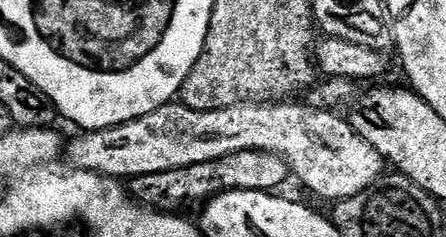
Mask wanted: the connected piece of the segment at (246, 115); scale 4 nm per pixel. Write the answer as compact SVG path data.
M281 100L261 104L243 102L221 110L195 110L183 104L169 104L150 112L141 118L111 126L105 130L94 130L81 133L66 150L66 158L77 170L89 170L95 174L104 174L117 180L131 180L138 176L150 176L154 172L170 172L174 168L186 168L194 164L202 164L210 160L218 160L222 156L230 156L230 152L243 150L265 150L282 156L288 162L289 169L306 189L320 198L339 200L358 196L358 192L371 190L385 173L386 159L348 122L347 117L338 115L328 108L319 105L299 106L296 100Z

